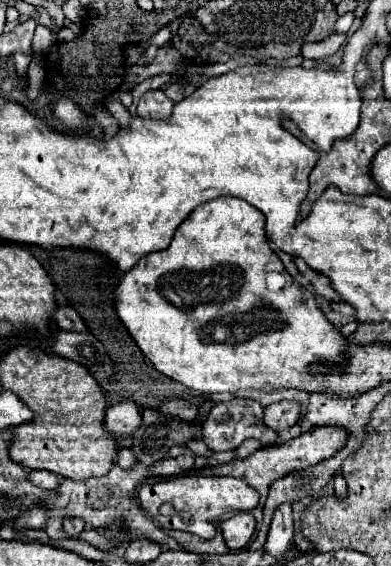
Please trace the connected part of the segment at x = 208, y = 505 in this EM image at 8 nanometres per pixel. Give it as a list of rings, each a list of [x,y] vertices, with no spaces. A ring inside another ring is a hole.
[[[179,475],[169,481],[159,481],[159,483],[145,483],[139,487],[139,503],[141,507],[151,513],[161,527],[167,529],[181,529],[181,531],[191,531],[195,535],[213,535],[215,525],[213,519],[227,511],[251,511],[259,503],[259,493],[247,485],[241,479],[224,476],[201,476],[201,475]],[[169,503],[173,507],[171,515],[163,515],[161,505]]]

